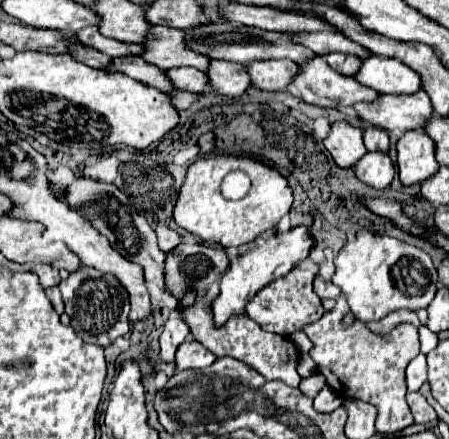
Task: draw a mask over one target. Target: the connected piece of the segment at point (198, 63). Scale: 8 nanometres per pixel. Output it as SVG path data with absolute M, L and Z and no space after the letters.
M152 26L148 30L142 58L148 64L154 64L162 70L190 66L204 72L208 70L208 62L210 62L210 58L204 58L202 54L192 54L192 50L184 46L182 30L168 28L168 26Z

